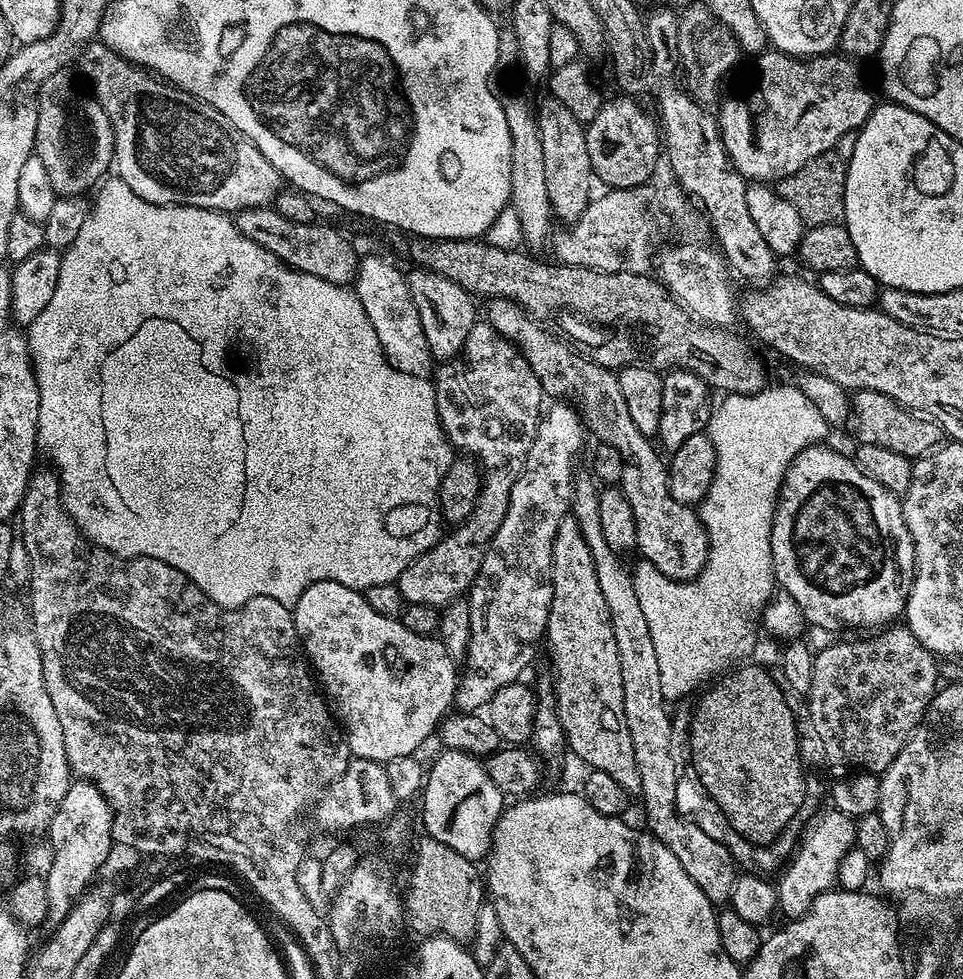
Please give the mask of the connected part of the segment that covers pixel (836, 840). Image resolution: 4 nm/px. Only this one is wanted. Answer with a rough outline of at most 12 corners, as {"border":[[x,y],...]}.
{"border":[[821,815],[779,873],[788,920],[833,891],[856,847],[855,819]]}

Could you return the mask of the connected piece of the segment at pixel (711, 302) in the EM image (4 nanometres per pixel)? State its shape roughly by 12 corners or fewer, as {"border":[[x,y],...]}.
{"border":[[680,244],[658,279],[709,326],[738,320],[730,268],[715,247]]}

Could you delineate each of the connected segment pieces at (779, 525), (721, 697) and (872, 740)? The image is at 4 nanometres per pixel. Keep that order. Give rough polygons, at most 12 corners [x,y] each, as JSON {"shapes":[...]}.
{"shapes":[[[813,446],[772,519],[809,625],[884,626],[916,555],[901,501]],[[747,664],[697,702],[690,767],[752,846],[808,780],[785,689]],[[907,626],[814,655],[824,756],[882,774],[921,727],[938,660]]]}

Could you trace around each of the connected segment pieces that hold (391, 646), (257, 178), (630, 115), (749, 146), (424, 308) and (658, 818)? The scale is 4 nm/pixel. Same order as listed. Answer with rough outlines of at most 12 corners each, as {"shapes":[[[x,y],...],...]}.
{"shapes":[[[314,582],[296,638],[349,753],[419,753],[453,707],[435,635]],[[102,42],[78,56],[115,171],[151,204],[271,205],[230,118]],[[631,96],[585,127],[593,177],[639,188],[662,160],[661,129]],[[765,50],[718,121],[748,182],[802,171],[872,113],[861,65]],[[433,272],[406,279],[433,357],[460,355],[478,322],[472,293]],[[598,484],[570,514],[610,610],[639,799],[651,832],[714,906],[732,852],[680,816],[682,763],[631,571],[602,535]]]}

